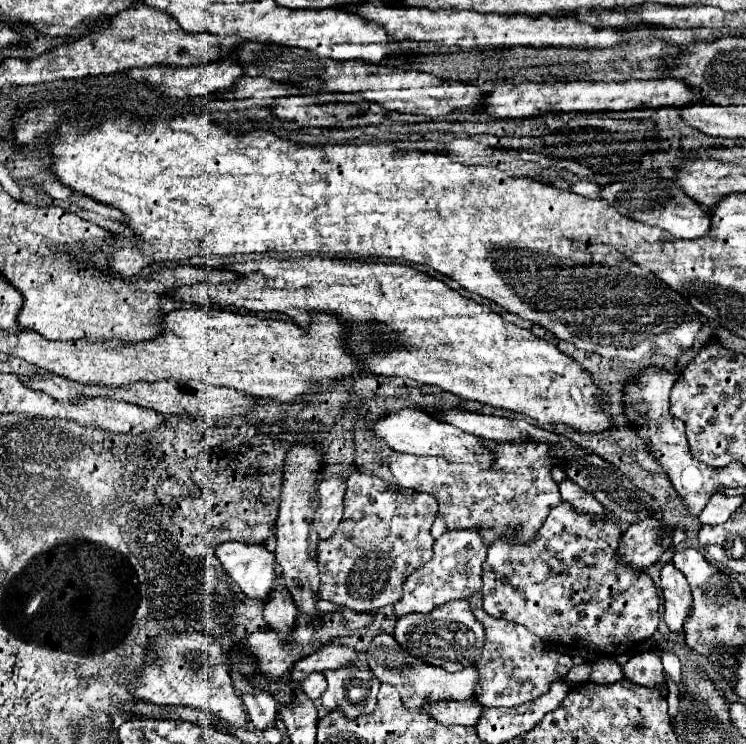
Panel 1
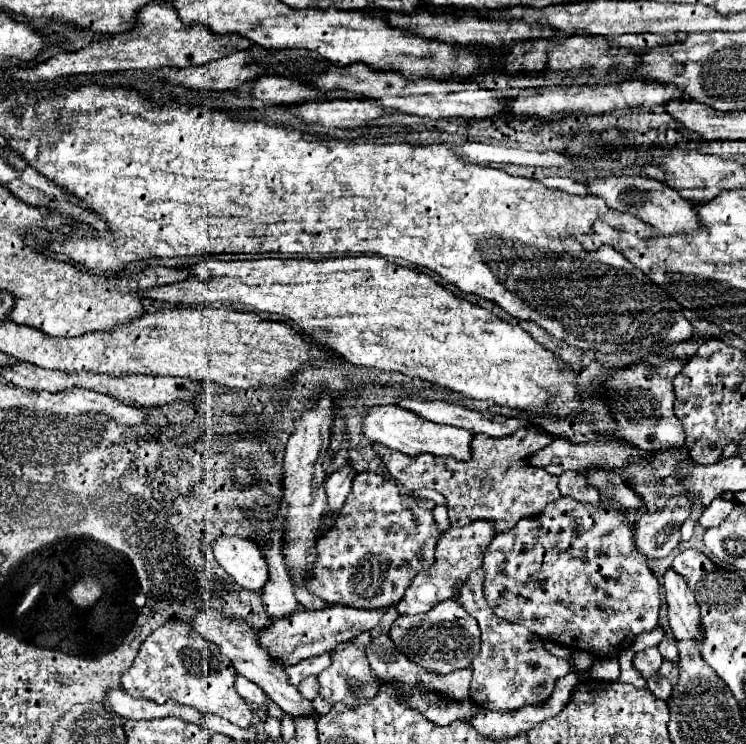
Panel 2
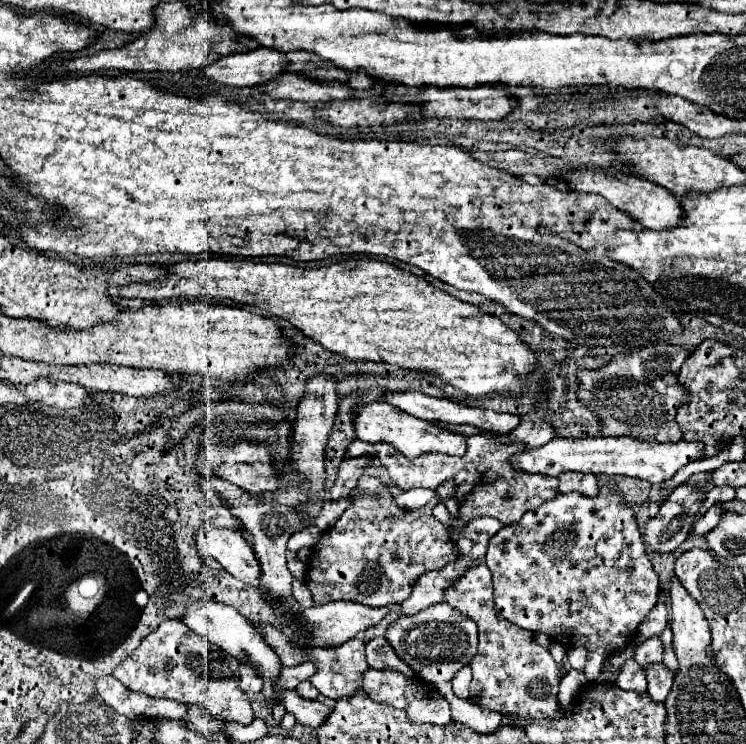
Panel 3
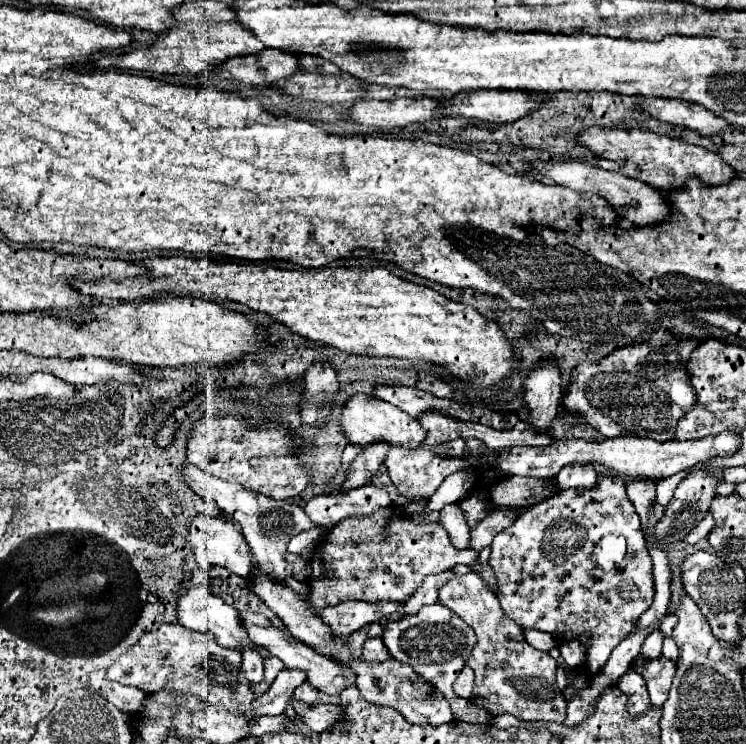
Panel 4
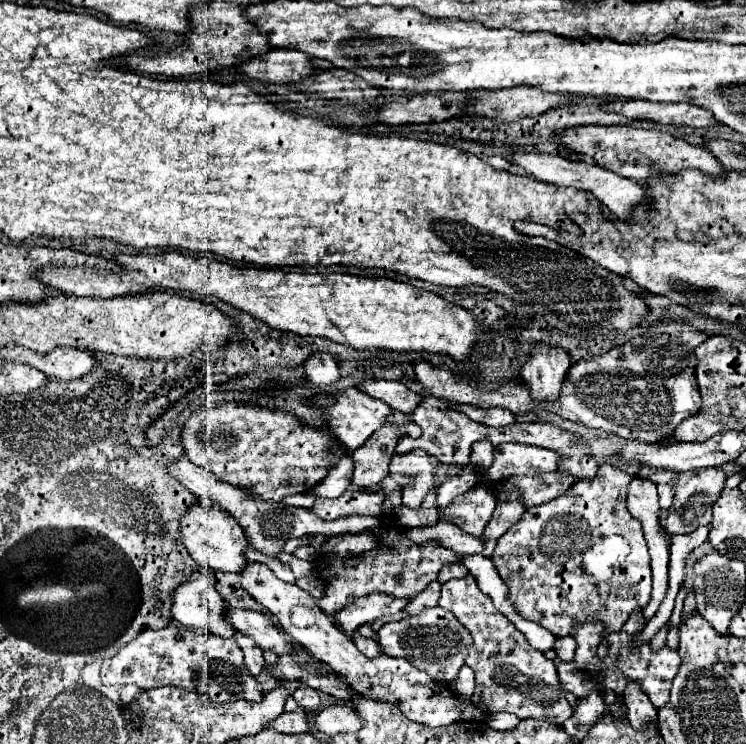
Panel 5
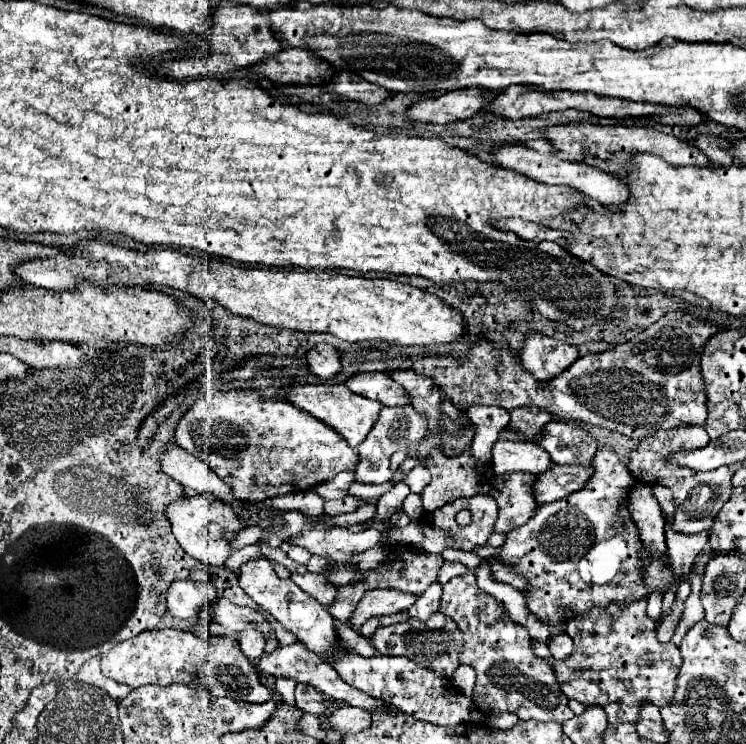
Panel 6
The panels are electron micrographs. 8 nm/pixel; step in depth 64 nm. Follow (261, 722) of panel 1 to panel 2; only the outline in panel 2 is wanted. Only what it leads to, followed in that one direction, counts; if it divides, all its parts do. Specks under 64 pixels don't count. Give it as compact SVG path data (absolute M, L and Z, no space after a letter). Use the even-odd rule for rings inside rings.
M238 676L238 678L236 678L236 690L238 690L238 694L240 694L248 704L252 704L254 710L258 708L260 714L266 714L266 694L264 694L264 690L262 690L258 684L250 682L250 680L244 678L244 676Z

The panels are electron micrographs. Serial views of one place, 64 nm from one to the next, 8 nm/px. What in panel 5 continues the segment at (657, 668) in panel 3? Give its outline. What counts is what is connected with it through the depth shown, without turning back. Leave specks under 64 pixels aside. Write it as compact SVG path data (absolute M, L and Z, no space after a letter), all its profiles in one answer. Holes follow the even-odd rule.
M636 608L632 612L632 616L626 620L626 624L610 634L606 632L604 622L588 622L588 624L576 624L570 630L570 636L576 640L576 654L572 662L560 662L556 664L558 670L558 678L560 684L564 686L564 690L572 692L576 698L584 698L590 692L598 692L602 698L606 694L616 694L616 696L624 696L624 690L630 682L638 682L640 690L652 700L652 704L656 708L662 708L668 698L670 698L670 688L672 688L672 680L682 664L680 654L668 646L660 648L660 650L652 650L648 642L636 642L634 638L644 630L646 626L646 618L642 616L642 610ZM606 642L608 644L608 654L606 658L598 658L596 650L598 646Z

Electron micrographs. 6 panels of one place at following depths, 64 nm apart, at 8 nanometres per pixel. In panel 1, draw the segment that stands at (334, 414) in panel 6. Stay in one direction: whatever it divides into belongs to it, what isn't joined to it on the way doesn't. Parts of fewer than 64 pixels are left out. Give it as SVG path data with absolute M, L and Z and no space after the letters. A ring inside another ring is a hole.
M404 408L398 412L390 412L374 422L374 436L382 438L392 450L418 454L418 456L442 456L448 462L456 464L492 464L492 452L480 444L478 436L472 436L452 424L436 422L430 414L420 408Z

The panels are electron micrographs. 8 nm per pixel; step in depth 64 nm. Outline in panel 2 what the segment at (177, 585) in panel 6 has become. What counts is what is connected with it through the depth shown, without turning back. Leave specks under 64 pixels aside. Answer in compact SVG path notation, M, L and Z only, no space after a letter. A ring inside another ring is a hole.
M202 610L194 616L192 628L202 634L208 642L216 644L224 656L228 656L236 668L238 674L246 676L248 680L256 682L286 714L290 716L318 716L316 708L312 706L310 700L304 700L298 692L296 686L288 684L288 678L284 676L284 666L276 662L270 652L260 644L260 636L264 634L262 630L252 630L244 620L238 620L234 616L228 616L218 610Z

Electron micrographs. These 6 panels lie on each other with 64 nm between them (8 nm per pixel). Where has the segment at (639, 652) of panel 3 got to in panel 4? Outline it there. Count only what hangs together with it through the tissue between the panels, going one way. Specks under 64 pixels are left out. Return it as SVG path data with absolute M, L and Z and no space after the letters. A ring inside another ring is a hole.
M660 630L652 632L652 636L648 636L648 640L642 646L644 656L662 656L662 640L664 640L664 634Z

